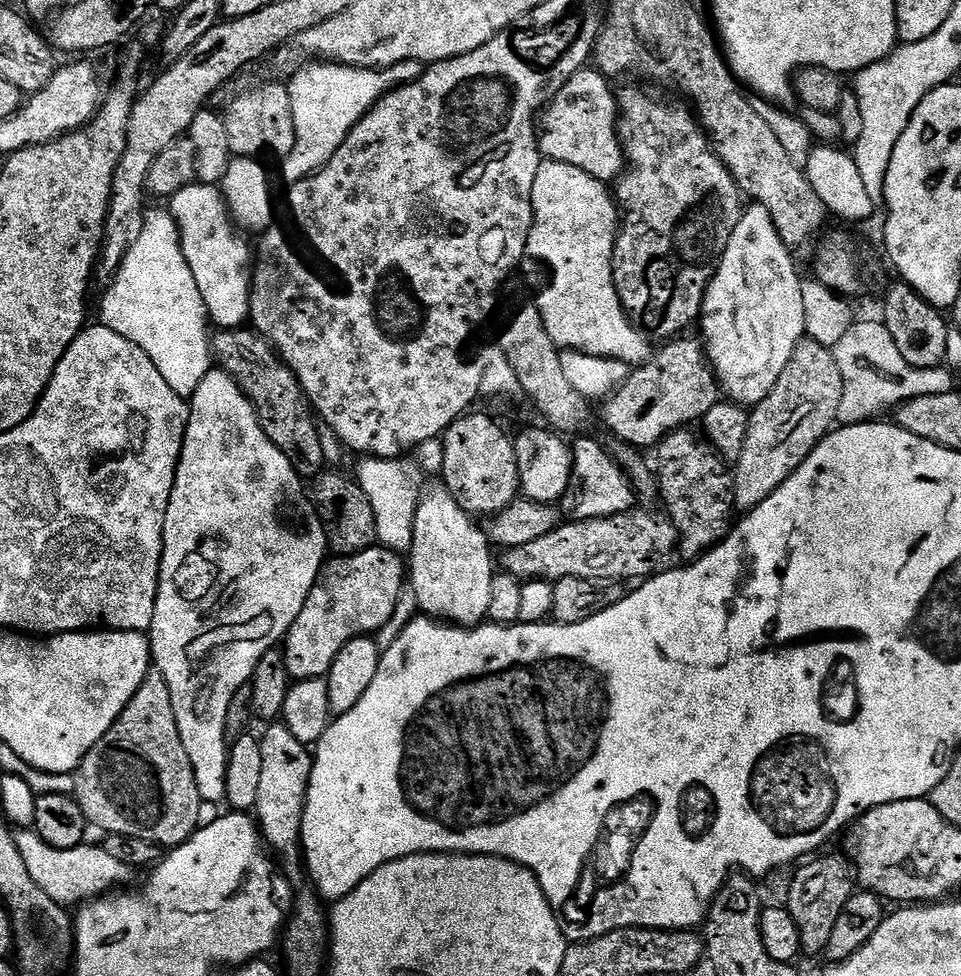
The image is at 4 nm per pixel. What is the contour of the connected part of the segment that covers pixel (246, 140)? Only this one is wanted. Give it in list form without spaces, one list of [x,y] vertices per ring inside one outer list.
[[[268,84],[257,92],[241,98],[237,104],[223,109],[226,139],[230,142],[233,157],[245,156],[251,160],[283,162],[294,150],[294,110],[287,87],[281,84]]]

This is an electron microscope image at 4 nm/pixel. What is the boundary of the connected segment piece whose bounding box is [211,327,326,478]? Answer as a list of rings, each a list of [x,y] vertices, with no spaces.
[[[247,327],[226,328],[217,331],[211,337],[211,342],[215,363],[223,371],[230,373],[241,392],[256,407],[260,425],[262,430],[266,430],[270,442],[274,442],[274,446],[278,446],[278,450],[282,450],[282,454],[286,454],[286,458],[290,458],[290,462],[301,477],[315,478],[321,475],[325,471],[326,461],[322,454],[322,442],[318,438],[318,430],[316,429],[318,420],[314,415],[314,409],[309,404],[307,396],[304,395],[298,378],[288,369],[287,364],[276,355],[272,345],[259,332],[249,330]]]

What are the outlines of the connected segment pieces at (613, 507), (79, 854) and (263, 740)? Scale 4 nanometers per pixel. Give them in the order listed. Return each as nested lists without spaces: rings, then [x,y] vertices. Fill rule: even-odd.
[[[580,440],[577,444],[573,443],[571,449],[572,477],[562,501],[563,511],[572,512],[572,520],[607,518],[633,511],[635,504],[632,503],[637,503],[638,497],[627,474],[613,460],[611,451],[596,440]]]
[[[20,830],[15,833],[18,854],[22,854],[22,862],[26,862],[26,870],[30,870],[30,878],[39,888],[46,890],[54,902],[65,906],[83,905],[105,894],[111,893],[112,888],[127,882],[134,876],[133,869],[127,868],[118,858],[106,854],[103,846],[96,848],[91,842],[79,844],[70,850],[58,850],[50,846],[34,830]]]
[[[272,722],[267,725],[264,736],[259,737],[262,750],[262,779],[258,786],[258,802],[254,809],[260,834],[265,845],[284,859],[284,868],[288,876],[296,880],[302,876],[302,845],[300,831],[304,817],[304,803],[308,793],[308,779],[312,773],[313,753],[309,745],[298,742],[294,734],[283,722]]]

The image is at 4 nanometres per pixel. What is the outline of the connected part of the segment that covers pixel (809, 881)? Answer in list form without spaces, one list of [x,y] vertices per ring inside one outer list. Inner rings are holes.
[[[843,855],[819,856],[809,859],[800,866],[805,868],[795,869],[796,877],[788,888],[788,901],[786,901],[788,913],[798,926],[800,950],[805,957],[807,955],[819,957],[824,953],[826,942],[830,942],[830,933],[834,931],[834,922],[838,922],[842,906],[846,906],[854,891],[854,868]]]

